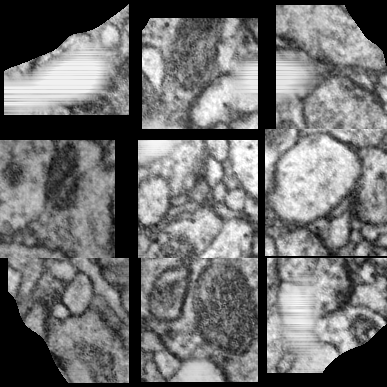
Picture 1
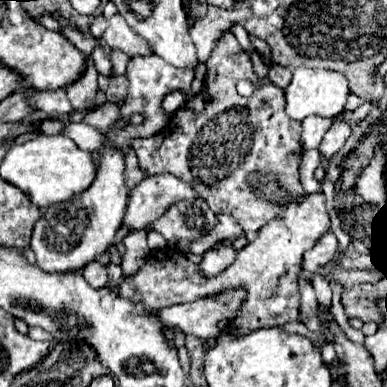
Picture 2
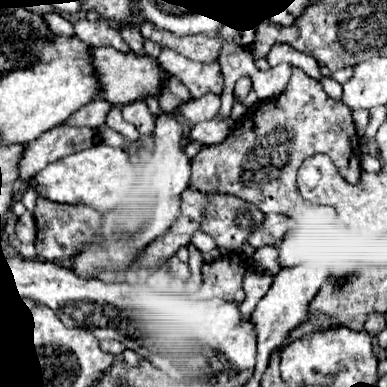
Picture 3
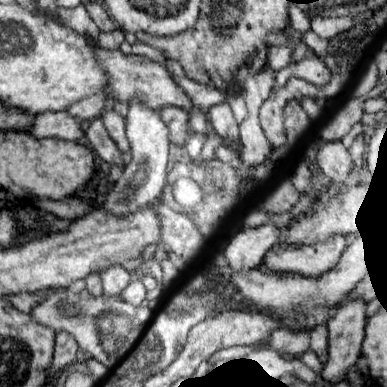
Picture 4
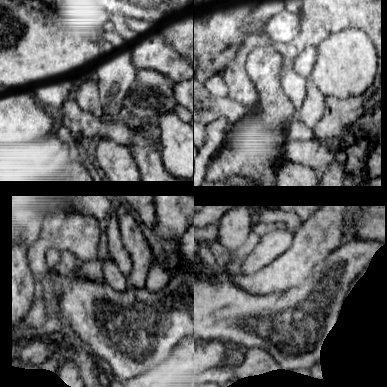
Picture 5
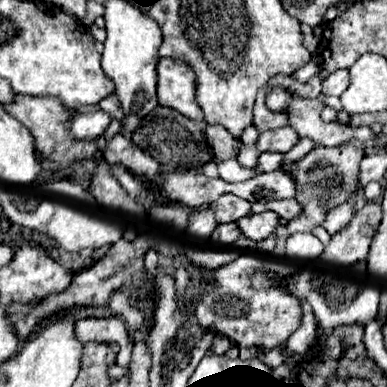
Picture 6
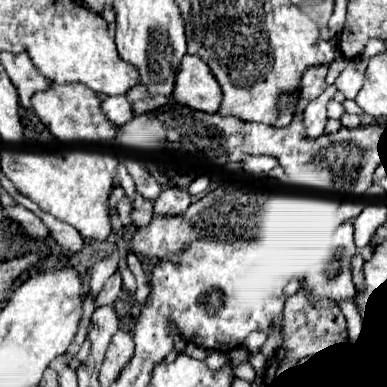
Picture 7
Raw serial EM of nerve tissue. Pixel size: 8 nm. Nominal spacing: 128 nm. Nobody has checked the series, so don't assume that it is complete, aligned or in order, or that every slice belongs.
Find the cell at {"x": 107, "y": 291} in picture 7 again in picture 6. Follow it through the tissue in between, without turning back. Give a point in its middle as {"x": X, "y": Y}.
{"x": 106, "y": 330}

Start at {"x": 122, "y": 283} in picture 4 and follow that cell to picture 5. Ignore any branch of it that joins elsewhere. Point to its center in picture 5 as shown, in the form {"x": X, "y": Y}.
{"x": 67, "y": 230}

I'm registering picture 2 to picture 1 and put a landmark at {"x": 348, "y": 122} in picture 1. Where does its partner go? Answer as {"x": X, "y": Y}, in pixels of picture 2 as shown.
{"x": 7, "y": 203}

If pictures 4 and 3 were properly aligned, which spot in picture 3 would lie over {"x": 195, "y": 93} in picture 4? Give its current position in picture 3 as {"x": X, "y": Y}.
{"x": 213, "y": 83}

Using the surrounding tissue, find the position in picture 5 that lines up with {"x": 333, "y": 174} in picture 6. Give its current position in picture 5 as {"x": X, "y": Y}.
{"x": 310, "y": 156}

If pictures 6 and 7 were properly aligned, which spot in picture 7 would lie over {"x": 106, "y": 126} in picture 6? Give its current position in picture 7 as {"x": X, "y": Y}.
{"x": 114, "y": 115}

